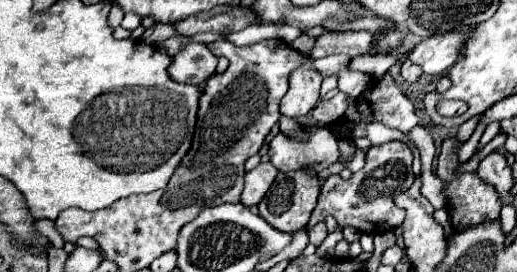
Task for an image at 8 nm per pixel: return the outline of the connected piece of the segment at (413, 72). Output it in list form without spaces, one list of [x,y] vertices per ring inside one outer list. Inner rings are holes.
[[[404,60],[404,64],[402,64],[402,78],[406,82],[416,82],[420,78],[420,74],[422,74],[422,68],[418,68],[410,60]]]

